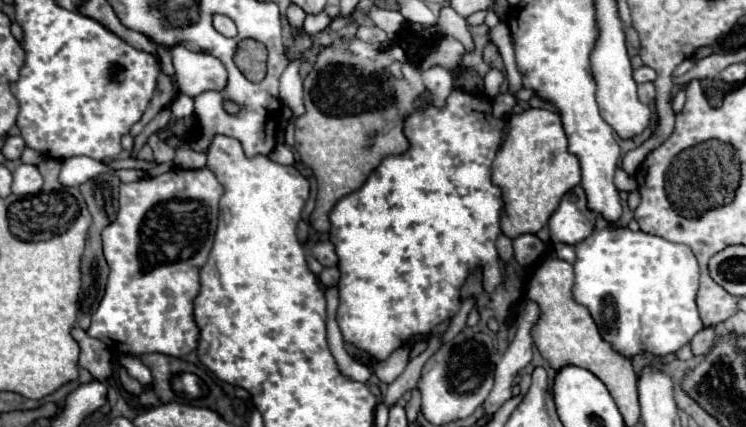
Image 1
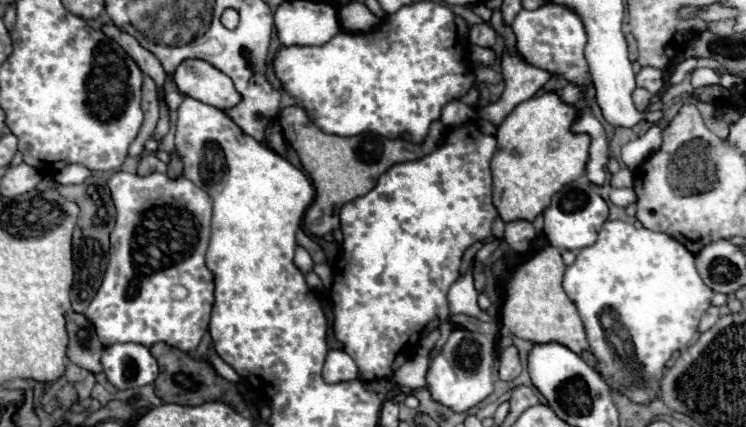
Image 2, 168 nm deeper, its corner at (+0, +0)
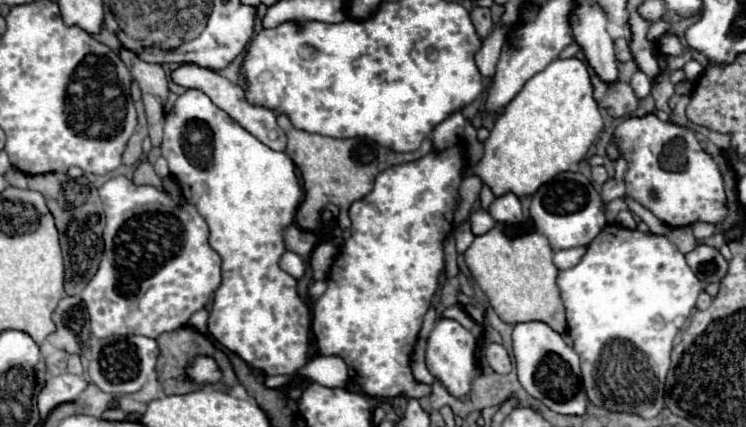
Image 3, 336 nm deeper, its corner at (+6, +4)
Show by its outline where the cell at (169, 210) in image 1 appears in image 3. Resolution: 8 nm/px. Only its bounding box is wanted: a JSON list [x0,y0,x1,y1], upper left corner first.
[82,176,220,338]

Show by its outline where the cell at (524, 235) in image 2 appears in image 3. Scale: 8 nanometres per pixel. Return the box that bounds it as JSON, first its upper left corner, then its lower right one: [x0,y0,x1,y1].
[490,194,524,224]

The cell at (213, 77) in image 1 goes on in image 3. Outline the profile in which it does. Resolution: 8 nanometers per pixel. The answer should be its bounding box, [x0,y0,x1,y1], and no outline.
[172,64,286,150]

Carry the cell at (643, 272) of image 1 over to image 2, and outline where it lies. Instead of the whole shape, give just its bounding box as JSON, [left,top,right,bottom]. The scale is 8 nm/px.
[564,220,726,404]

